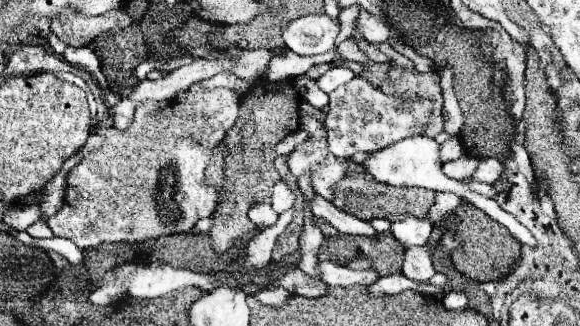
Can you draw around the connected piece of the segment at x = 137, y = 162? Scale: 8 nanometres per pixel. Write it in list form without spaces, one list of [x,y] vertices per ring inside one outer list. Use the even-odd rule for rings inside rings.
[[[193,85],[189,91],[163,103],[139,107],[135,113],[135,123],[125,131],[93,129],[95,133],[105,135],[107,143],[101,149],[85,155],[79,165],[71,169],[67,177],[65,203],[47,221],[47,225],[57,237],[67,237],[73,241],[79,239],[83,243],[79,245],[81,249],[97,247],[99,243],[111,243],[115,231],[119,231],[119,225],[129,225],[127,219],[133,219],[133,225],[137,225],[141,219],[143,211],[135,207],[131,213],[127,211],[127,195],[153,195],[153,239],[191,231],[199,219],[211,217],[215,209],[217,197],[205,181],[203,171],[209,165],[211,149],[235,125],[237,109],[239,97],[235,97],[231,89],[201,91],[197,85]],[[113,165],[121,165],[121,179],[115,179],[115,175],[105,177],[105,173],[119,169]]]

